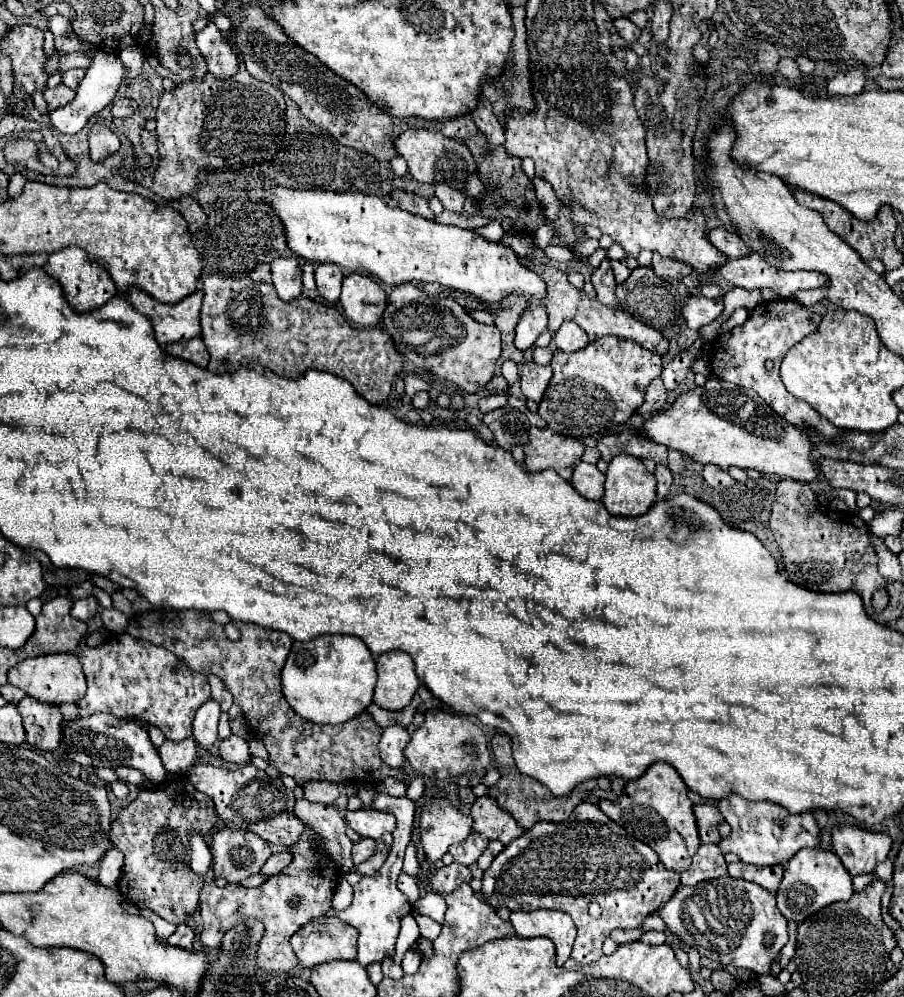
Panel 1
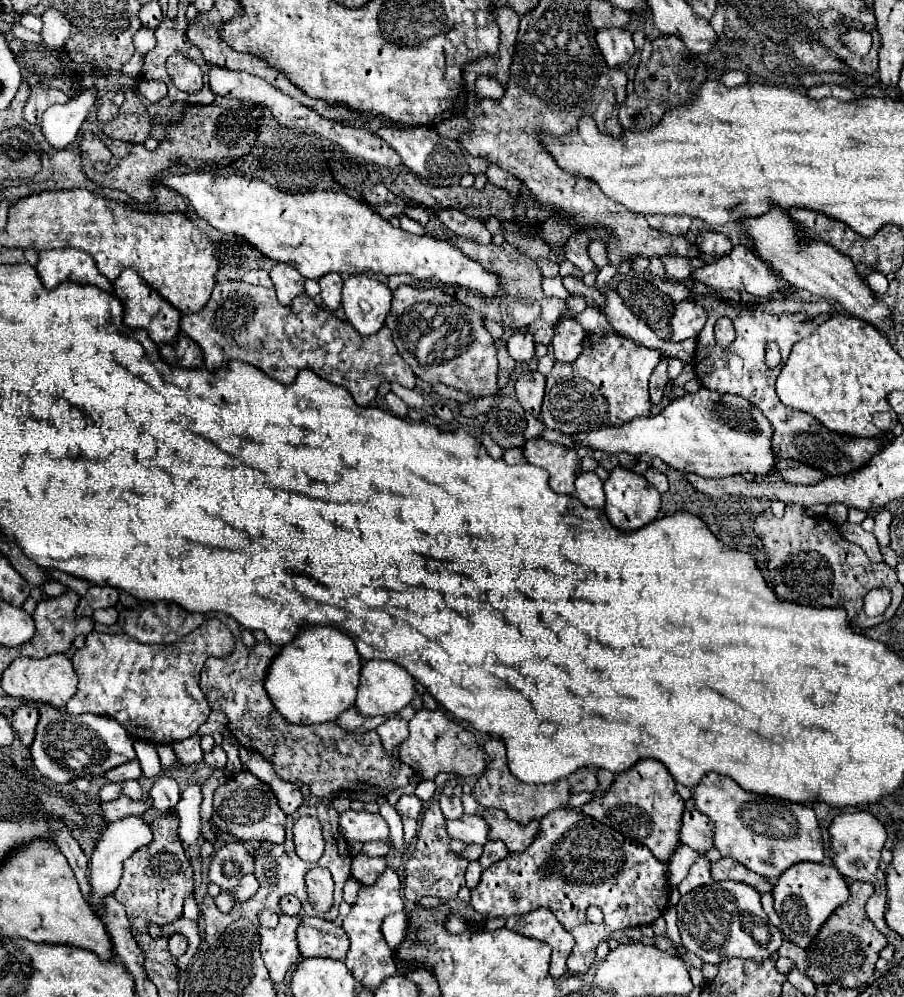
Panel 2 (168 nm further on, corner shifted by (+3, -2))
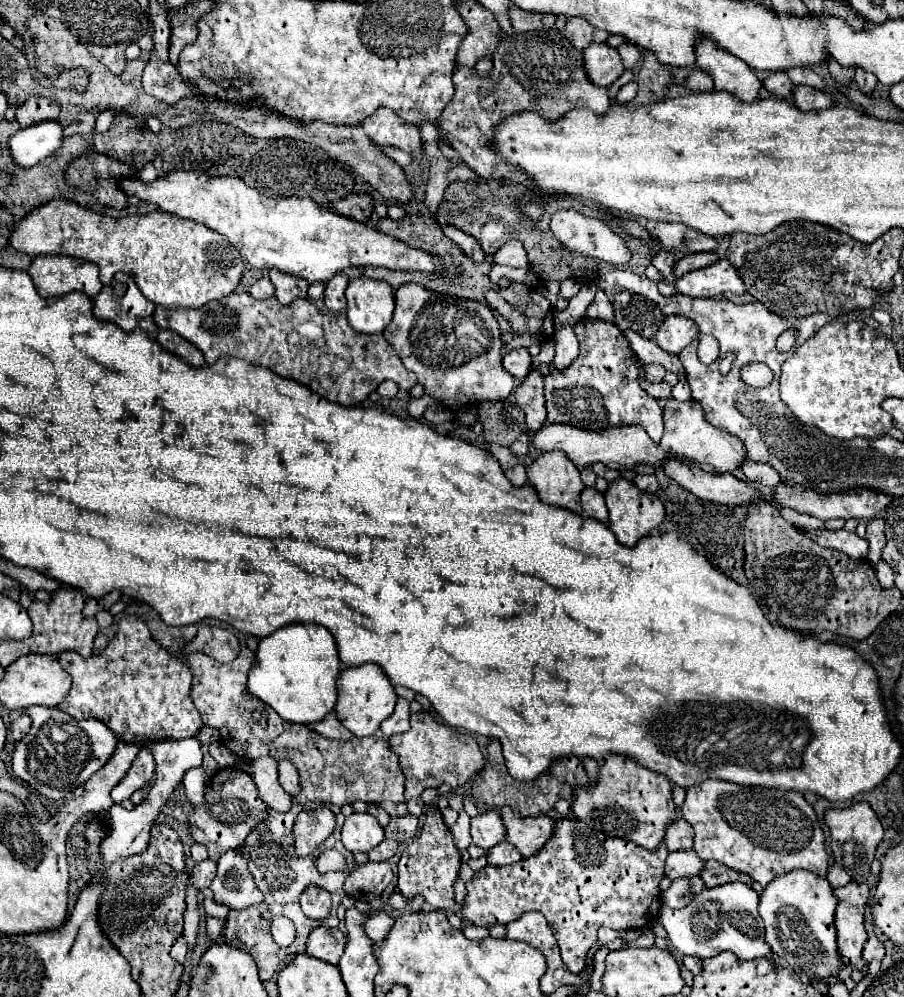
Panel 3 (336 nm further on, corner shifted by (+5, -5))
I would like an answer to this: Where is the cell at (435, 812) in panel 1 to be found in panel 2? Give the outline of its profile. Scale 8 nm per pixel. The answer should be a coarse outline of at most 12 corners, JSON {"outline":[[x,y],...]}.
{"outline":[[464,814],[446,820],[452,840],[486,844],[488,824],[478,816]]}

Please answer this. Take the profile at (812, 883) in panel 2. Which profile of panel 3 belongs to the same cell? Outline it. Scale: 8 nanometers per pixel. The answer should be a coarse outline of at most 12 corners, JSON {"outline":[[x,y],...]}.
{"outline":[[772,879],[758,905],[766,945],[822,981],[846,967],[830,883]]}

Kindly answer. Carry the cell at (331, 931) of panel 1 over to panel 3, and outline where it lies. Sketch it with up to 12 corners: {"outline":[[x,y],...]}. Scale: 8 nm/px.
{"outline":[[320,925],[310,933],[306,953],[338,965],[346,935]]}

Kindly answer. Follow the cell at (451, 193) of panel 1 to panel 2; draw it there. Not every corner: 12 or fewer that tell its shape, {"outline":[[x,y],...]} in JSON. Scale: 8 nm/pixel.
{"outline":[[456,208],[440,210],[438,218],[450,232],[478,244],[492,234],[480,220]]}

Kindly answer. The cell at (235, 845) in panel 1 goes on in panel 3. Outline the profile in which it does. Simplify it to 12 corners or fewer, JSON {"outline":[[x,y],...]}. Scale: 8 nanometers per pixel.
{"outline":[[238,851],[218,859],[214,901],[246,909],[264,901]]}

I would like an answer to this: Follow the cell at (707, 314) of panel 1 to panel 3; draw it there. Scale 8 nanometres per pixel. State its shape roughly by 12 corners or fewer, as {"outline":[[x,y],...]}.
{"outline":[[670,315],[658,327],[656,343],[680,353],[696,337],[692,319]]}

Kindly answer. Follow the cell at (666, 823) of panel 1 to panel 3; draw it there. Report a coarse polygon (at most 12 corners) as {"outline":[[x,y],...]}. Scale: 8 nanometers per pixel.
{"outline":[[620,755],[572,813],[654,851],[676,819],[668,779]]}

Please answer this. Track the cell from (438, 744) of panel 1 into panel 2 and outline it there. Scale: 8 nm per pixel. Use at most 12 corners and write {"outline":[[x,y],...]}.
{"outline":[[418,710],[398,756],[424,780],[478,776],[486,756],[442,710]]}

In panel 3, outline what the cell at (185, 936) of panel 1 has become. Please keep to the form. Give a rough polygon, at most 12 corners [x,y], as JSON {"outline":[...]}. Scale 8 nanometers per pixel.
{"outline":[[180,937],[172,945],[172,959],[184,963],[188,945],[186,939]]}

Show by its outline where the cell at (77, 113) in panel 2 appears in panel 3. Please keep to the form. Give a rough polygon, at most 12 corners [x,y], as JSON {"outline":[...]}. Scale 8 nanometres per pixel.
{"outline":[[44,121],[16,131],[10,153],[30,169],[62,145],[62,125]]}

